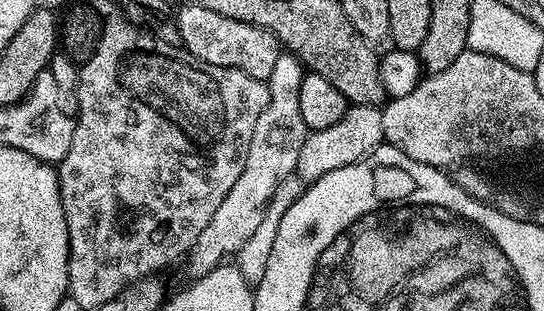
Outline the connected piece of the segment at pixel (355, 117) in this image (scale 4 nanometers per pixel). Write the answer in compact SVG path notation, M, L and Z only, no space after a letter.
M355 104L347 107L344 118L340 118L336 126L328 126L324 130L316 130L307 135L304 146L300 146L296 174L304 182L313 182L324 178L324 174L332 174L332 170L340 170L358 160L367 159L382 147L383 134L381 107L373 104Z

